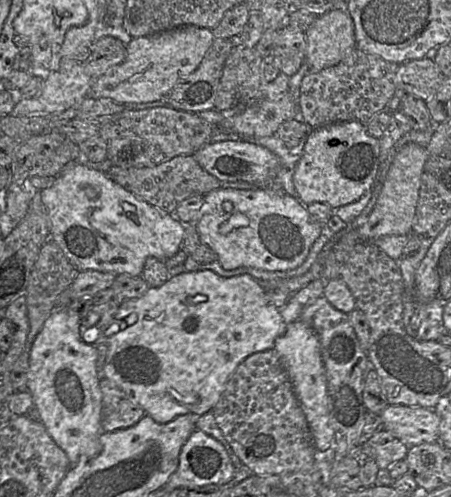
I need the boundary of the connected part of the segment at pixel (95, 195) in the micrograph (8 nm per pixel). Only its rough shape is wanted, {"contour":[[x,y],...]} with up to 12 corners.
{"contour":[[70,162],[40,191],[79,272],[141,276],[185,224]]}

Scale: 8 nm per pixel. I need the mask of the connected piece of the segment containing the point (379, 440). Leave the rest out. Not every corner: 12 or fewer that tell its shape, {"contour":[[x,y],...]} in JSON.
{"contour":[[386,430],[361,445],[358,457],[387,470],[408,449]]}

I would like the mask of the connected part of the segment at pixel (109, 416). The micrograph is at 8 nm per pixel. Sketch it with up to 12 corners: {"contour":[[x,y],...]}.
{"contour":[[101,378],[104,432],[132,427],[146,414]]}

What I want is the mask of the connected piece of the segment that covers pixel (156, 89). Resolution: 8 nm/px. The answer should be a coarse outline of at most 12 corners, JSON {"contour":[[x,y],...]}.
{"contour":[[211,29],[132,38],[124,61],[87,96],[121,104],[166,98],[199,66]]}

